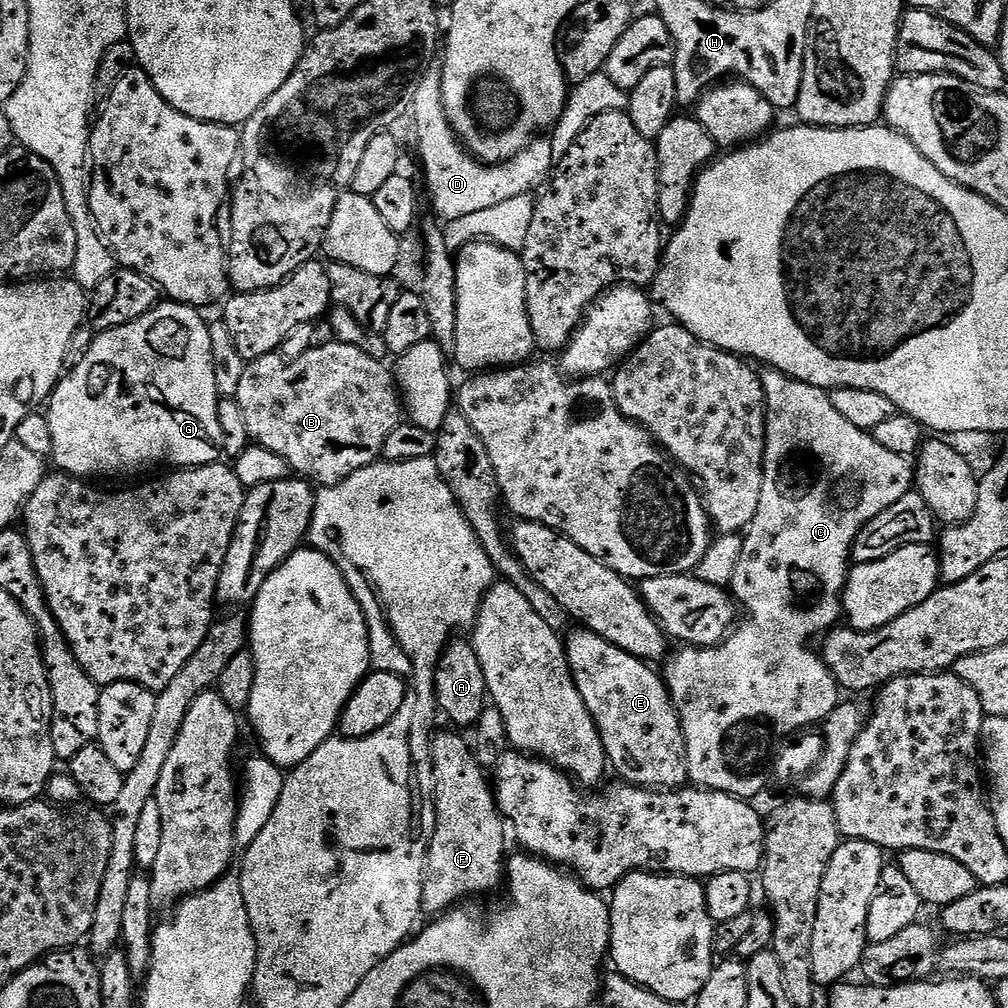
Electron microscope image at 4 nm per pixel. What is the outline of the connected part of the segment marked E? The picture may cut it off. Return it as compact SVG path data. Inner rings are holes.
M587 630L576 631L580 632L569 631L566 636L568 665L578 686L578 694L582 694L582 702L586 702L590 718L594 718L611 771L617 772L621 781L641 788L676 790L687 785L689 779L686 738L680 725L680 715L676 713L672 697L668 695L668 685L664 683L661 673L657 669L655 672L652 669L655 667L639 660L637 656L631 656L626 650L606 642L606 638L598 634Z

